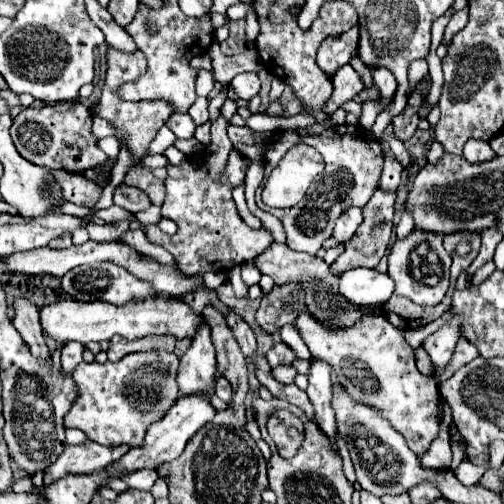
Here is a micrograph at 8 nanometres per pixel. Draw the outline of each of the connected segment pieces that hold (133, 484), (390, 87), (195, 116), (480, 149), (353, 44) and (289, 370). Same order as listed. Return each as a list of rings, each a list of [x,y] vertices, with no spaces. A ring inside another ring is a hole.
[[[142,468],[142,470],[138,470],[138,472],[126,472],[126,474],[122,474],[120,478],[122,478],[130,488],[150,490],[152,484],[156,482],[158,474],[156,474],[156,470],[146,470],[146,468]]]
[[[378,68],[378,70],[374,72],[374,84],[376,84],[376,88],[380,90],[380,98],[384,98],[384,100],[392,100],[392,98],[394,98],[396,80],[394,80],[394,76],[392,76],[390,70]]]
[[[196,98],[196,102],[188,110],[190,118],[194,124],[204,124],[208,120],[208,100],[206,98]]]
[[[468,140],[462,154],[464,154],[466,160],[470,160],[470,162],[474,162],[474,164],[492,160],[492,156],[496,156],[496,154],[492,152],[492,148],[488,146],[488,142],[484,142],[484,140]]]
[[[358,26],[352,30],[340,34],[340,36],[328,36],[322,40],[320,50],[318,50],[318,66],[326,76],[334,76],[334,72],[348,64],[352,54],[358,50]]]
[[[278,366],[272,370],[272,376],[280,382],[280,384],[292,384],[296,378],[296,368],[294,366]]]

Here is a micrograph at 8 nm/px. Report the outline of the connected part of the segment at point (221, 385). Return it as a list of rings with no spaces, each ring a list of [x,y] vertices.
[[[218,378],[216,380],[216,396],[224,402],[230,402],[232,400],[232,388],[230,388],[230,382],[226,378]]]

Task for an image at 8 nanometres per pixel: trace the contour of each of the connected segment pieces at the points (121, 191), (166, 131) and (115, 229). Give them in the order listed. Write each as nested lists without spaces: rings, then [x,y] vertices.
[[[120,184],[116,190],[114,190],[114,204],[130,210],[130,212],[140,212],[140,210],[146,210],[150,208],[150,198],[138,190],[138,188],[130,188],[126,184]]]
[[[162,126],[154,138],[154,142],[150,144],[150,154],[162,154],[166,148],[170,148],[172,144],[176,142],[176,136],[174,132],[168,128],[168,126]]]
[[[116,222],[116,226],[108,226],[108,224],[102,224],[102,226],[90,224],[88,226],[90,240],[98,240],[100,244],[118,242],[126,230],[128,230],[128,222]]]

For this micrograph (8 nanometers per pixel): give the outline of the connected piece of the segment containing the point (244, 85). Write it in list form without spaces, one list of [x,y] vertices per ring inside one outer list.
[[[244,72],[244,74],[238,74],[234,76],[234,80],[230,82],[230,88],[234,90],[234,94],[242,100],[250,100],[252,96],[258,94],[260,90],[260,80],[254,72]]]

